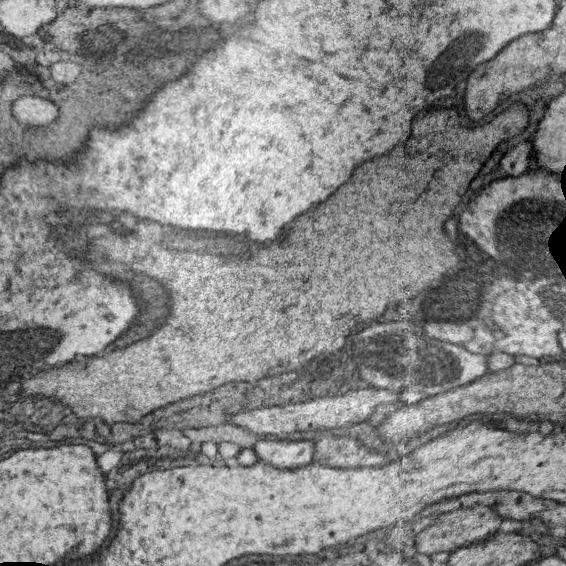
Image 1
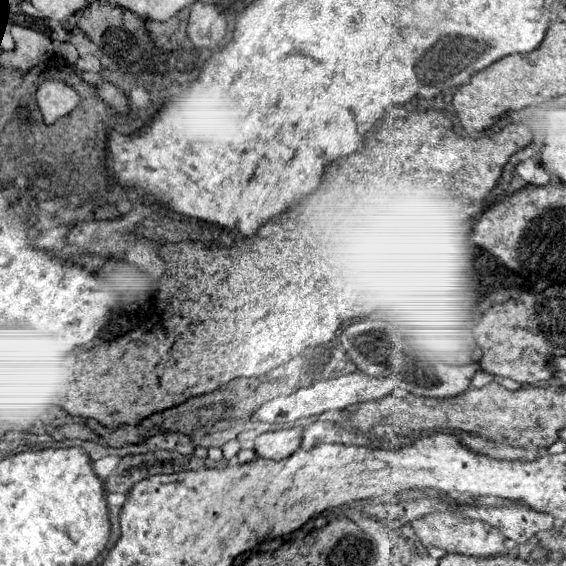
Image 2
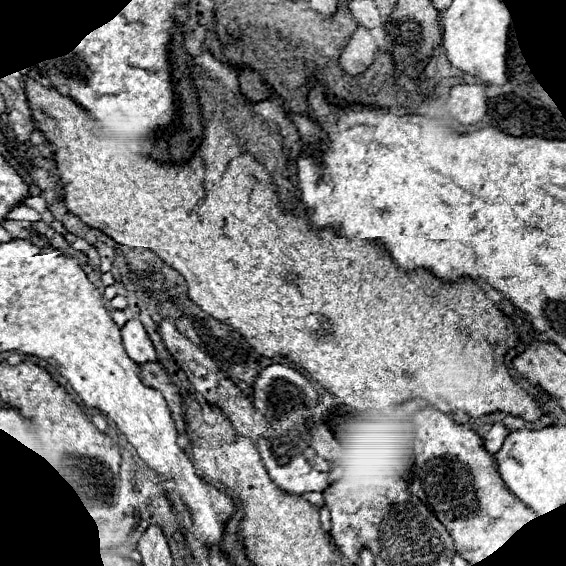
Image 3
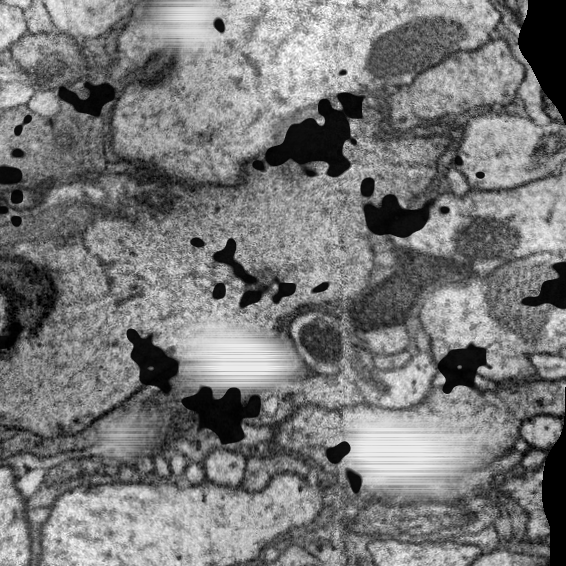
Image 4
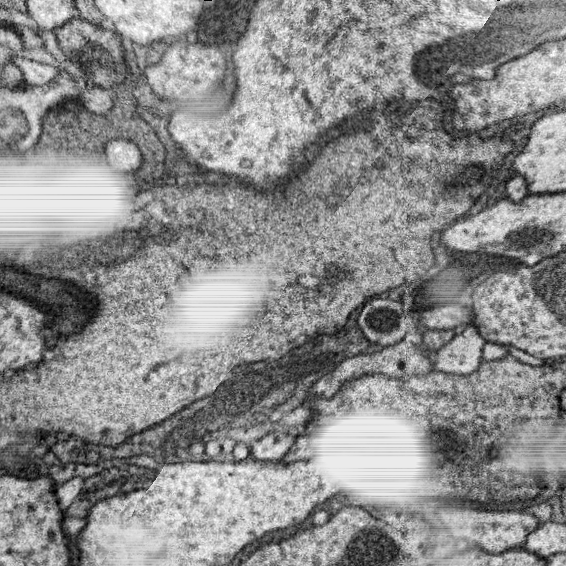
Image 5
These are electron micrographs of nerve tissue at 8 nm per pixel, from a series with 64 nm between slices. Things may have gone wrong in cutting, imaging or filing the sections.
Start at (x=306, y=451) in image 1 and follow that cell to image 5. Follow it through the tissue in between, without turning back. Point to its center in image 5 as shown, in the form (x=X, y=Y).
(x=273, y=447)

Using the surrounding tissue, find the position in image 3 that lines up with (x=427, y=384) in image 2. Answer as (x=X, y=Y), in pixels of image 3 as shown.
(x=275, y=460)

